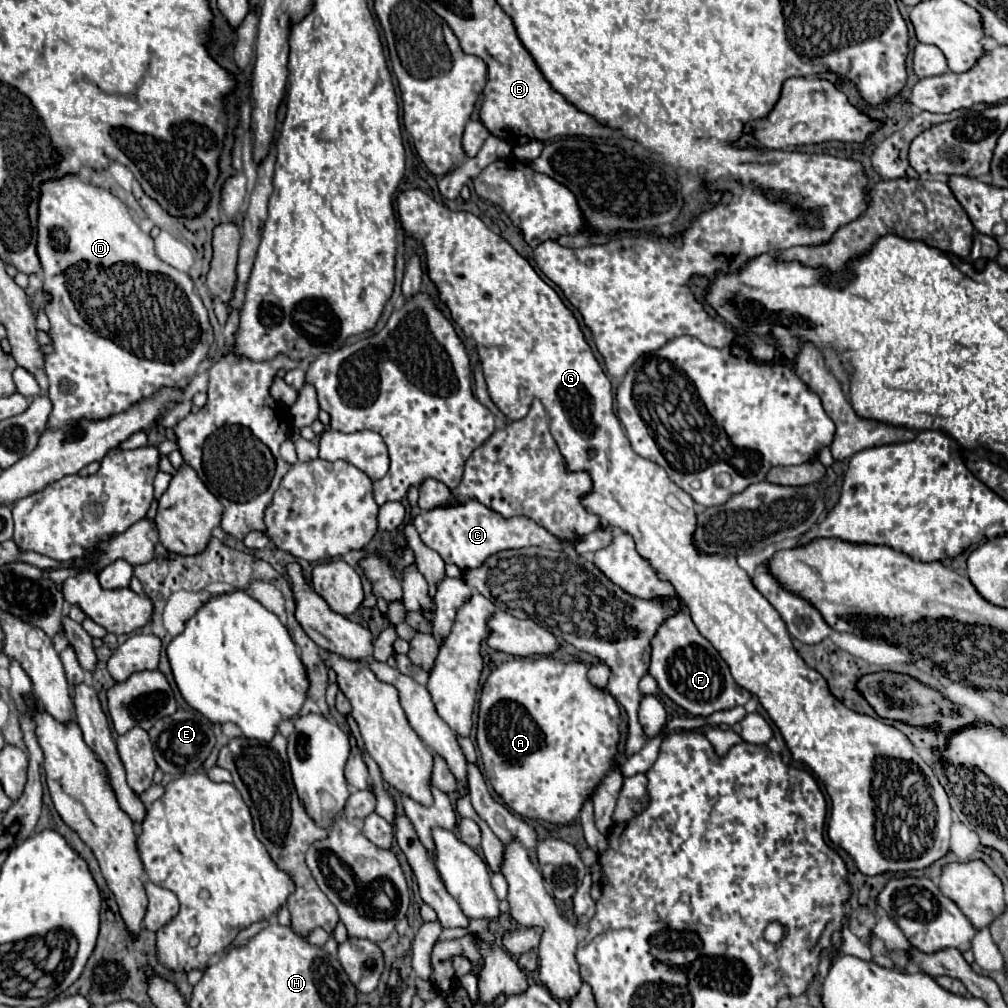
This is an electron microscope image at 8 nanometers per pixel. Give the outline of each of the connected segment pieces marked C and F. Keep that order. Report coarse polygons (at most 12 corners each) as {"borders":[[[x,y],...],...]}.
{"borders":[[[478,501],[422,511],[424,545],[444,563],[478,569],[506,549],[558,539],[526,517]],[[688,613],[654,637],[650,675],[690,715],[752,697]]]}

